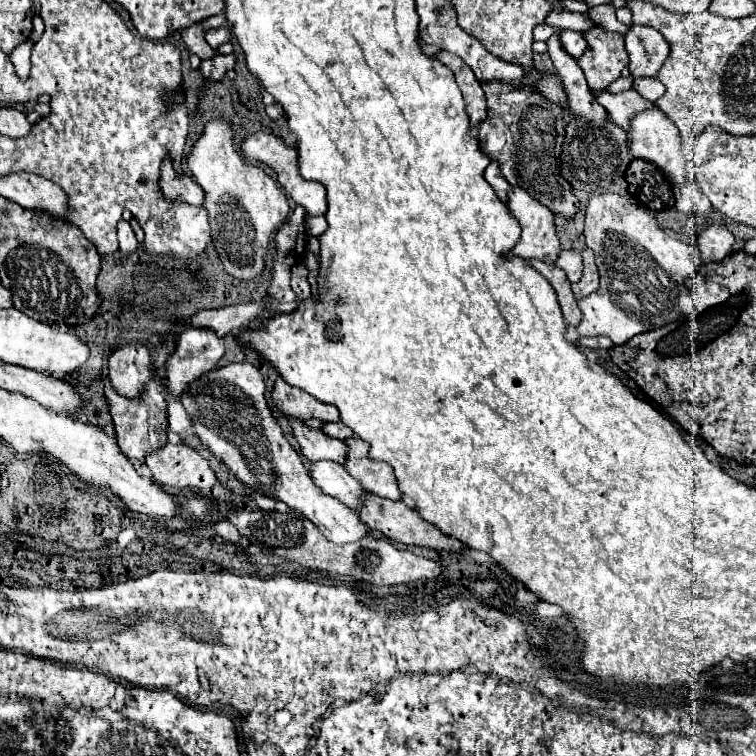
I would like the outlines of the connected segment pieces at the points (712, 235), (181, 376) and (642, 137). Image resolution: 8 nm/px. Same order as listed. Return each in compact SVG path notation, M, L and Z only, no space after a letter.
M710 225L706 227L698 237L698 247L702 251L704 263L722 261L726 255L732 253L734 247L734 235L726 227Z
M186 329L176 337L176 349L166 361L164 379L170 395L180 399L188 385L214 369L224 355L224 339L214 337L208 329Z
M656 105L650 107L650 109L644 109L644 111L640 111L632 117L632 121L630 121L630 153L638 159L646 159L646 161L658 165L658 169L662 169L668 175L676 193L678 193L678 187L684 185L684 181L686 181L686 177L684 177L684 157L680 155L678 129Z

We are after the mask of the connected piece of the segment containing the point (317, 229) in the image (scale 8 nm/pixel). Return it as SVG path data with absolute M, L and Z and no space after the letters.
M322 215L320 217L306 217L306 227L308 227L310 235L322 235L326 231L328 223Z

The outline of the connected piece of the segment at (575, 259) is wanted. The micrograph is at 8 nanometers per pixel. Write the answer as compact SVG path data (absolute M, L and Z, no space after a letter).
M574 249L560 251L560 257L556 259L556 263L560 265L560 269L566 273L566 277L572 283L582 277L582 257L578 251L574 251Z

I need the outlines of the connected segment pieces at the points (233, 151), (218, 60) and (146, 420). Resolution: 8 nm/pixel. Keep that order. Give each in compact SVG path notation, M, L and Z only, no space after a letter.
M212 119L204 125L204 131L192 145L190 153L186 155L186 165L188 165L190 173L194 175L196 183L206 193L206 211L208 211L208 219L210 219L210 227L212 227L212 241L224 263L226 273L230 273L236 279L244 279L244 281L256 279L264 269L264 255L268 251L270 241L274 239L274 233L288 217L290 207L288 207L286 195L264 169L256 167L254 163L248 163L242 149L236 147L236 143L234 143L232 123L224 121L224 119Z
M214 55L212 59L202 61L198 71L206 79L206 83L212 85L218 83L226 75L226 71L234 69L234 65L236 65L236 55Z
M160 375L152 377L152 381L146 385L146 393L142 393L140 399L126 399L126 397L114 393L114 389L106 381L106 397L108 397L110 415L112 415L114 429L116 429L116 441L118 441L122 455L144 463L144 457L148 453L162 449L166 445L166 433L168 433L166 401L164 401L164 387L162 387Z

